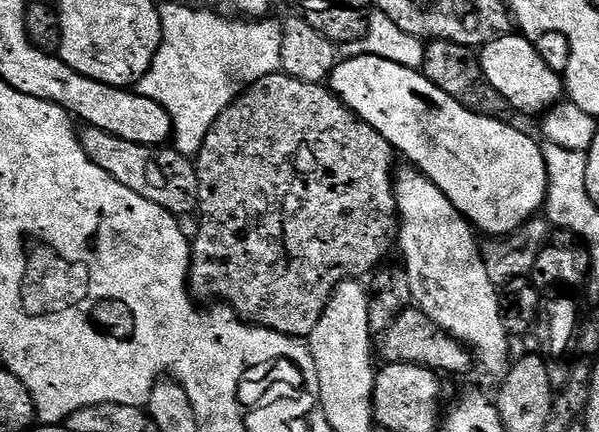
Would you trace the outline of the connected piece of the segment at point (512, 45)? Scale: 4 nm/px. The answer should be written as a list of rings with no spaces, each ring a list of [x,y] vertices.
[[[498,35],[494,40],[489,41],[487,45],[481,46],[480,60],[482,70],[488,79],[488,83],[494,88],[500,96],[510,104],[511,110],[519,109],[522,113],[538,113],[545,114],[547,111],[559,104],[564,97],[564,81],[559,74],[552,71],[552,67],[548,67],[548,63],[544,63],[544,59],[538,54],[538,46],[531,38],[525,35]]]

